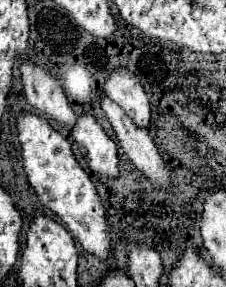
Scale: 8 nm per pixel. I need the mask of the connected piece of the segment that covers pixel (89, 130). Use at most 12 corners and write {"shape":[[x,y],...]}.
{"shape":[[80,114],[70,136],[84,146],[92,172],[118,176],[116,142],[92,114]]}

